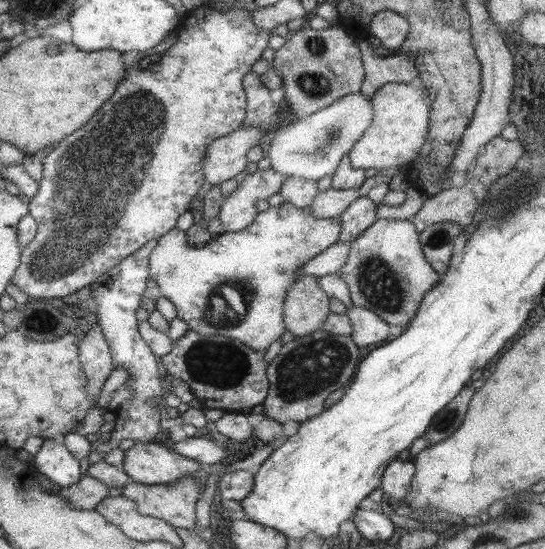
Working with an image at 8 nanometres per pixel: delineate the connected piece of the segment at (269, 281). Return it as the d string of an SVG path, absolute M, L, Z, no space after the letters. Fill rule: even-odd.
M285 201L277 206L269 206L268 209L258 212L256 217L252 220L252 223L247 225L247 228L239 232L225 232L216 239L211 239L205 246L200 248L189 246L187 232L181 231L179 228L175 227L171 232L168 232L168 234L162 236L158 240L158 247L153 251L150 258L150 278L160 285L164 296L170 298L177 305L178 310L175 312L175 315L177 315L179 319L185 320L190 330L196 330L206 335L220 334L236 338L251 350L262 352L262 350L266 350L271 342L275 342L275 340L283 334L284 300L286 299L286 292L301 278L301 274L297 276L297 273L299 273L301 267L308 260L311 260L311 258L317 256L317 254L323 252L328 246L331 246L337 241L341 231L342 224L339 217L317 217L311 212L309 207L300 209Z

